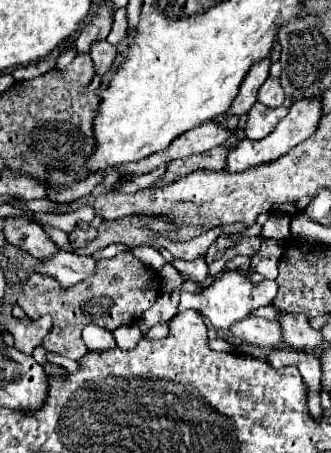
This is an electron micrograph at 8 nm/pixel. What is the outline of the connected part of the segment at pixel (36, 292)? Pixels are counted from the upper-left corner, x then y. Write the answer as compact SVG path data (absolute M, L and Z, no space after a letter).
M124 251L112 259L98 261L94 275L74 285L72 289L60 289L60 285L54 279L32 273L24 281L24 291L18 297L18 305L28 317L52 317L52 331L42 341L42 347L46 351L64 355L68 359L80 359L88 351L80 337L86 325L94 323L108 331L114 331L116 327L138 321L142 313L154 305L158 297L158 285L158 275L152 269L148 269L140 259L136 259L130 251Z

